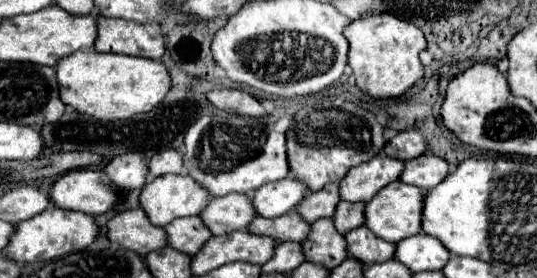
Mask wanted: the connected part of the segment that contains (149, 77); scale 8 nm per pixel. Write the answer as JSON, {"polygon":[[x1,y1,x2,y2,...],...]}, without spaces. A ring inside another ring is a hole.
{"polygon":[[76,51,62,57,56,63,56,79,64,105,70,105,78,113,100,121,116,121,138,113,148,113,170,89,168,69,160,61,96,51]]}

